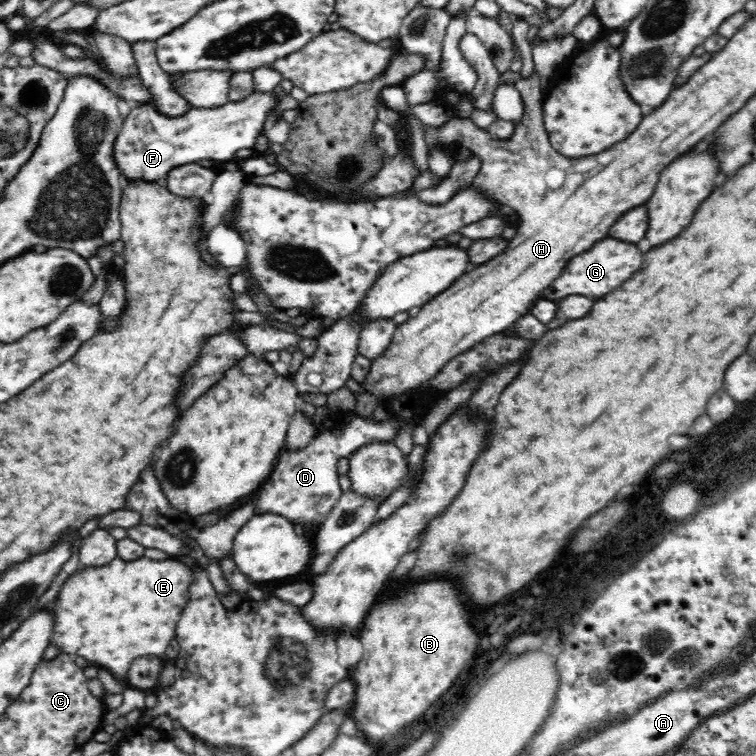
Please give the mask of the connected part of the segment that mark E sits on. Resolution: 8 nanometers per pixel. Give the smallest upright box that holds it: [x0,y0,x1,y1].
[50,557,192,685]

